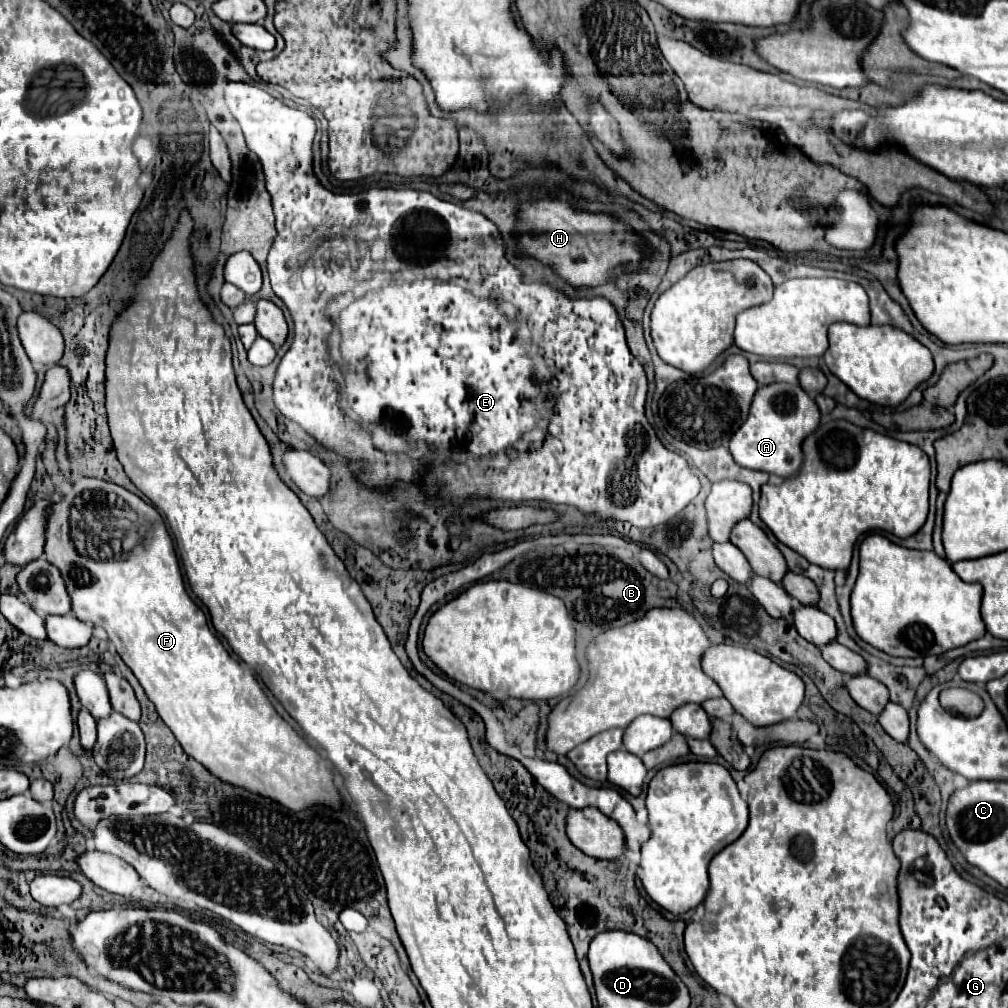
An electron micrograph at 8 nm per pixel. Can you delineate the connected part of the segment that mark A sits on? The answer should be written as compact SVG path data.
M785 382L767 384L755 392L749 416L741 424L741 428L733 434L729 450L739 466L789 478L797 474L801 466L803 460L801 442L805 440L805 436L809 436L809 432L817 428L817 424L819 424L819 408L815 400L811 400L799 384Z

